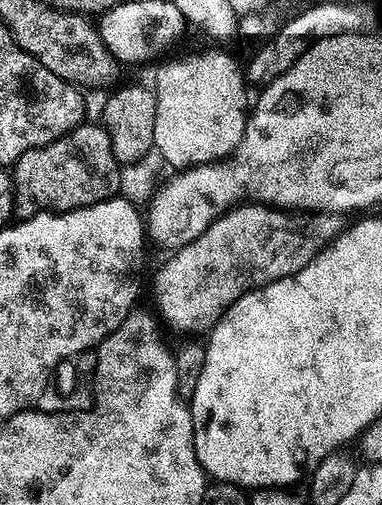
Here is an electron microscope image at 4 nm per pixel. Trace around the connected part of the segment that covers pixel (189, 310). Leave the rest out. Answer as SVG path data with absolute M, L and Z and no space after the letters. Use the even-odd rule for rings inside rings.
M243 202L226 209L196 240L172 251L168 255L171 257L156 270L154 307L162 323L179 332L187 332L183 334L206 333L238 296L255 288L264 288L269 282L289 278L297 274L297 270L309 266L316 254L325 250L345 231L343 220L345 216L342 212L294 212L254 202Z

